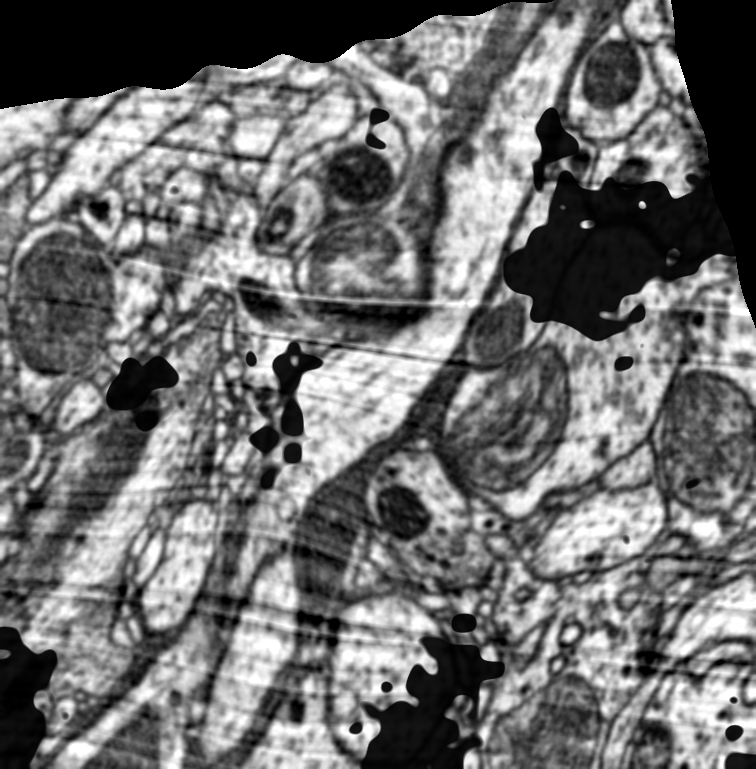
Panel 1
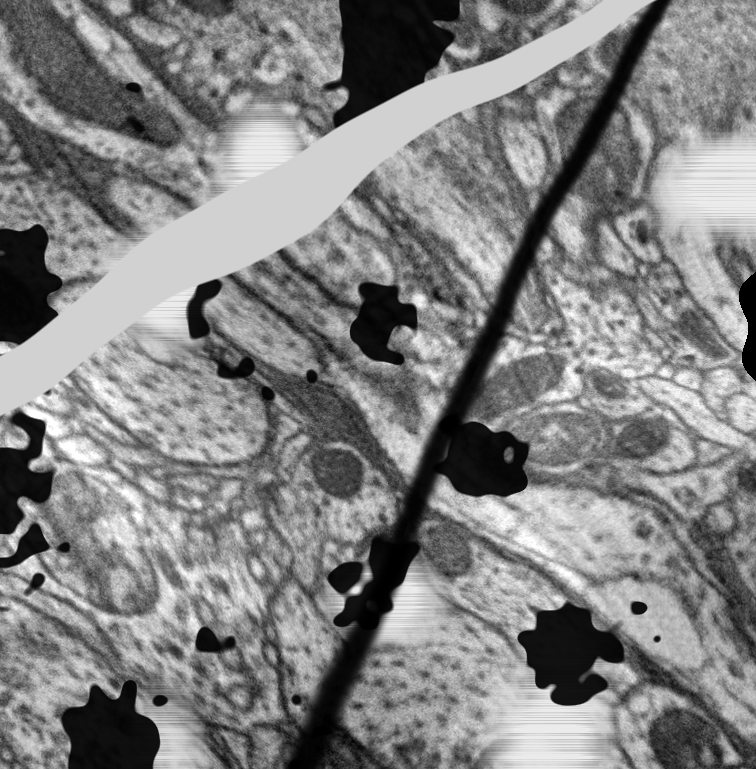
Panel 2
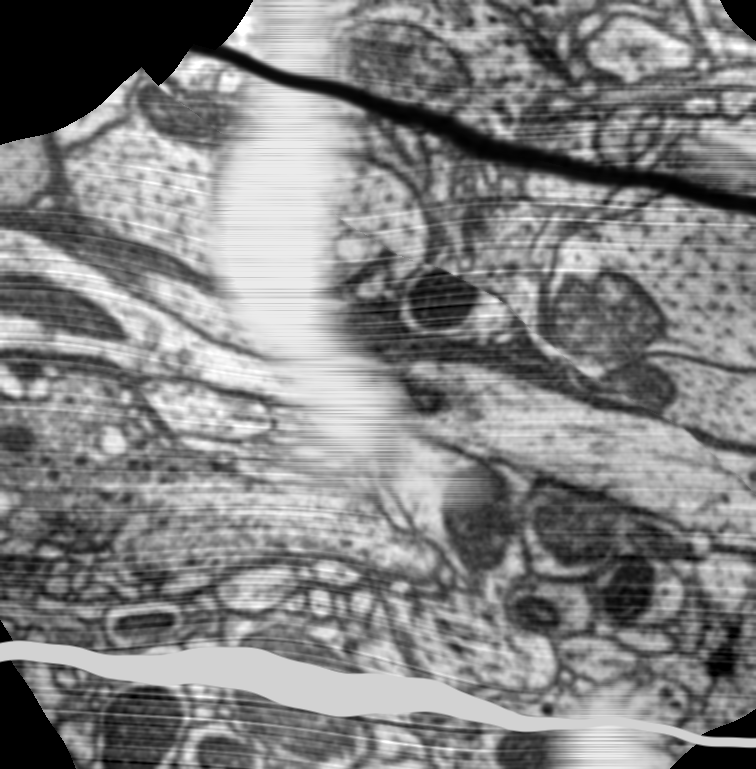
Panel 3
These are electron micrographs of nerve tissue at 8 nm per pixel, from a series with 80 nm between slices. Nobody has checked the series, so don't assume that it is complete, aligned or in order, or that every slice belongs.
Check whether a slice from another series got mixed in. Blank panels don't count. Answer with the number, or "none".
none

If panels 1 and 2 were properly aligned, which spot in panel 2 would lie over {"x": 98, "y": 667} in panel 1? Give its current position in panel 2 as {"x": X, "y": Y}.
{"x": 206, "y": 69}

